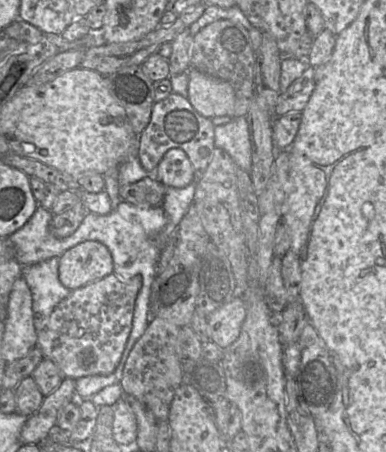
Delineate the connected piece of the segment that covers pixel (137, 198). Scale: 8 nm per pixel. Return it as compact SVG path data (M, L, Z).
M150 177L119 187L119 194L123 201L142 208L160 206L163 202L164 193L165 187L161 182Z

